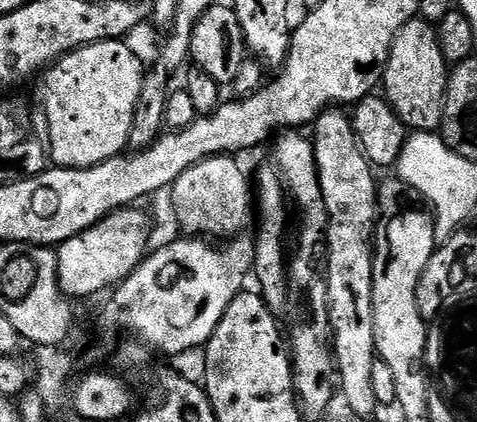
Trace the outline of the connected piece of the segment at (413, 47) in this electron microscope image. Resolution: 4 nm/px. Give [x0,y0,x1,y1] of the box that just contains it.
[383,18,451,133]

